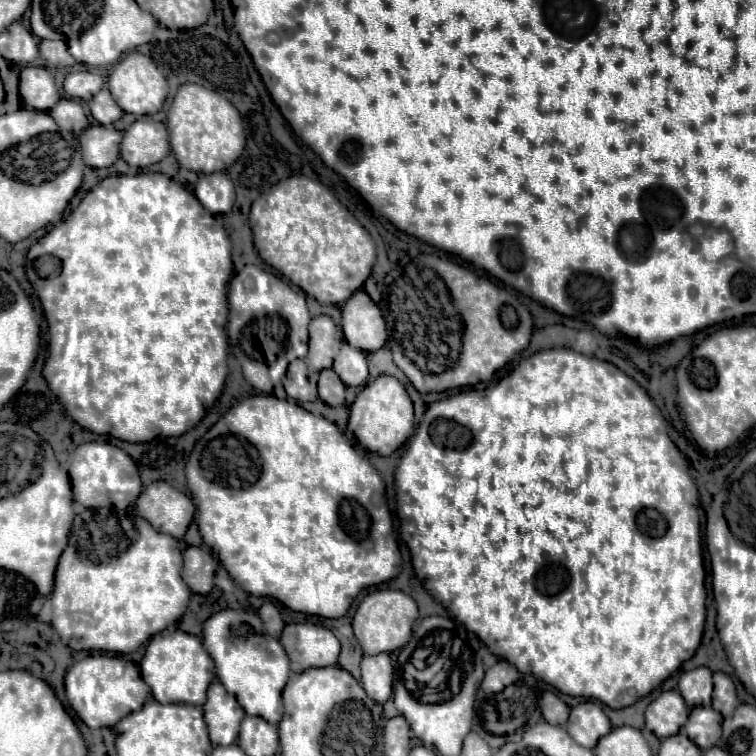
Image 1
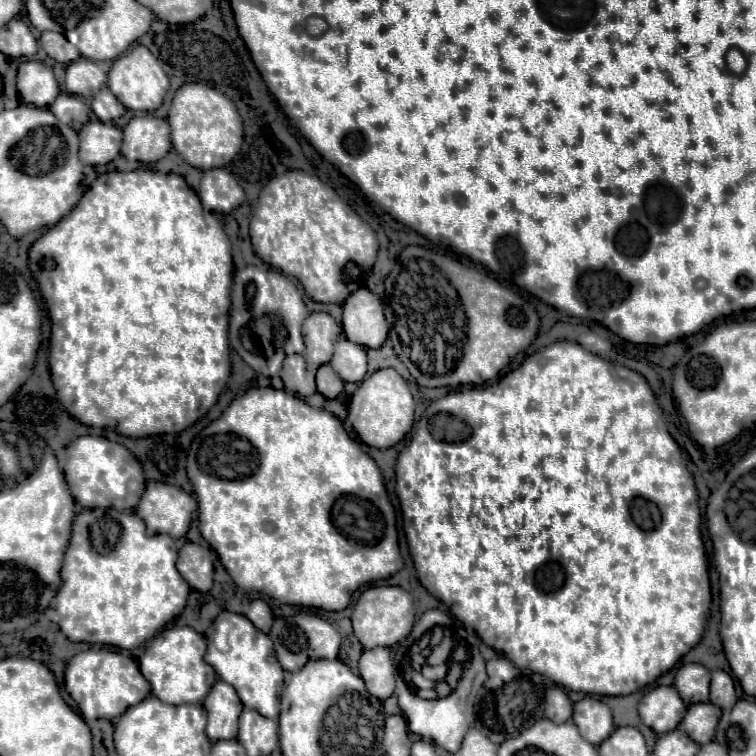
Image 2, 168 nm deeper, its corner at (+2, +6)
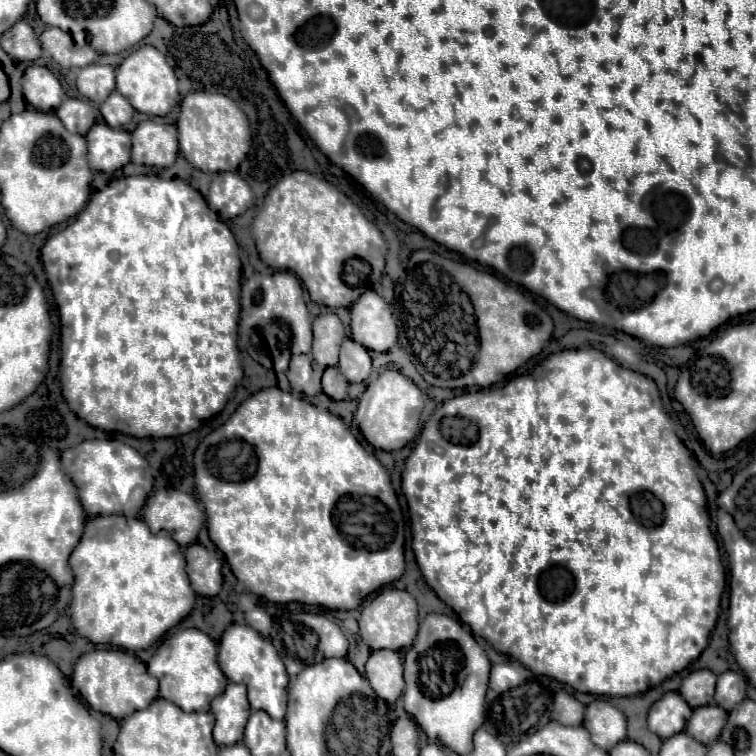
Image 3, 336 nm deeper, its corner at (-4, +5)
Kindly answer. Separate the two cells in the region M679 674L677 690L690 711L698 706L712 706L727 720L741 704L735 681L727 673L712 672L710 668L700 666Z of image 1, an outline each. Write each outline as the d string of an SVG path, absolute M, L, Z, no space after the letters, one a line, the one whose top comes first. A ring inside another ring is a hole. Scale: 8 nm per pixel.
M700 666L691 671L679 673L677 690L691 711L694 707L711 707L713 692L713 672L710 668Z
M713 672L713 692L711 706L722 714L724 720L732 717L741 704L737 696L734 679L723 672Z

